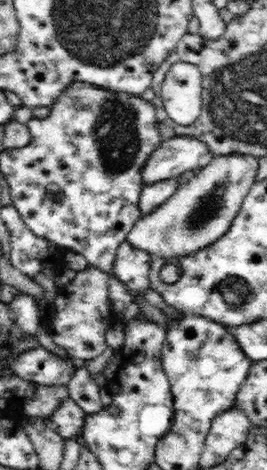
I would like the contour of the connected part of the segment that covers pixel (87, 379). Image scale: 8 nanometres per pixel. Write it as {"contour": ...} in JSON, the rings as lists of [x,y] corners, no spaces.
{"contour":[[[83,366],[75,370],[66,387],[70,398],[86,412],[86,415],[92,416],[97,415],[103,408],[100,397],[101,386],[100,379],[92,378]]]}

